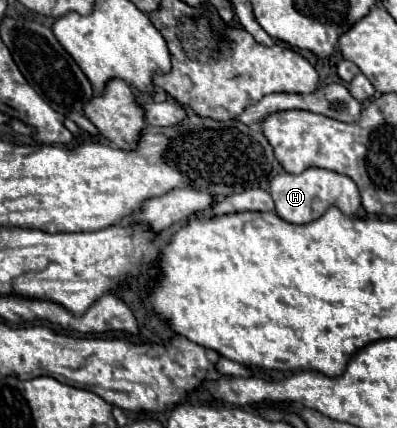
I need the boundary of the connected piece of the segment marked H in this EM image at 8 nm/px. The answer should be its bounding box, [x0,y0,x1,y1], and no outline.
[271,167,361,223]

